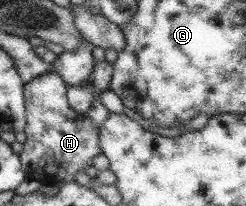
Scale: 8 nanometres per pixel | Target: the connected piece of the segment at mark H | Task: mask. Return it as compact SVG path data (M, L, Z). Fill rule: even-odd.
M51 70L32 78L24 84L23 98L26 118L24 134L26 139L18 157L25 178L28 180L37 180L40 183L54 183L56 185L73 181L74 174L79 171L84 172L83 167L91 165L91 159L100 153L98 129L94 127L86 114L75 112L68 105L66 99L67 87L63 79Z

